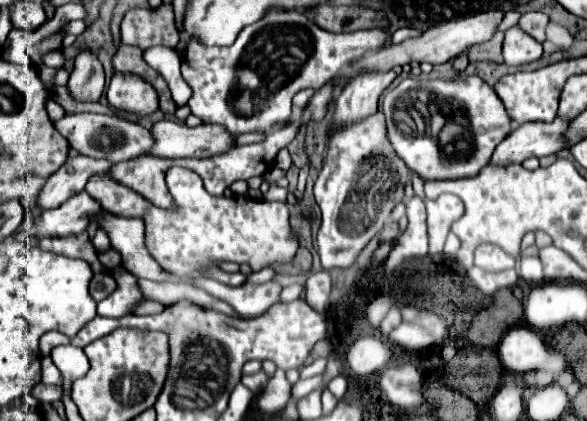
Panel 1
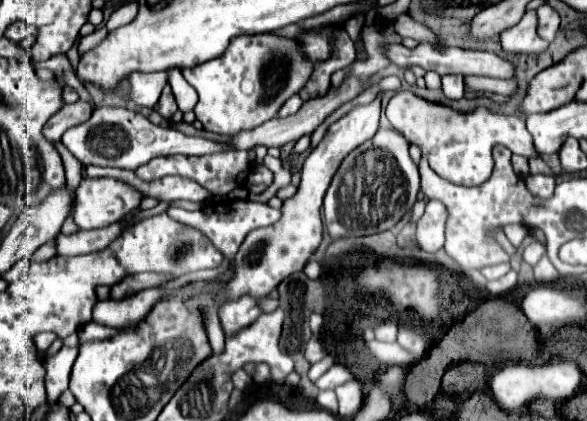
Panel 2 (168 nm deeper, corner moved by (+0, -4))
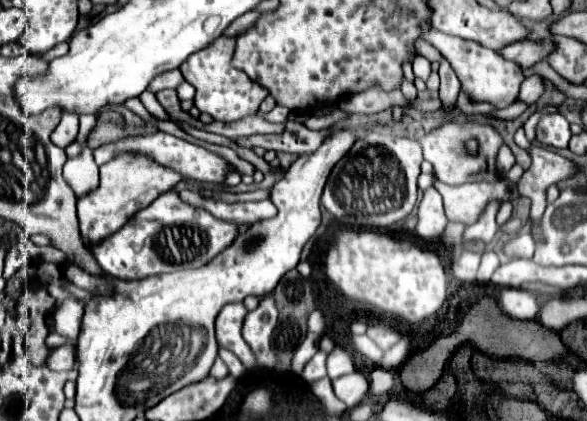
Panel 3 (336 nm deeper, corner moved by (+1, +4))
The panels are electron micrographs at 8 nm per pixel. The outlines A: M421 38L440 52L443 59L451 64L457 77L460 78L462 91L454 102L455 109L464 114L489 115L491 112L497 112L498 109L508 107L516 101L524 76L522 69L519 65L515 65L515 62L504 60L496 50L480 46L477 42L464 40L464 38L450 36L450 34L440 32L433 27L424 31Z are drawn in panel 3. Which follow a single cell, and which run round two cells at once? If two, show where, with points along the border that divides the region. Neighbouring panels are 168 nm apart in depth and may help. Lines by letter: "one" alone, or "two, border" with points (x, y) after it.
A: two, border (462, 91), (473, 99), (484, 100), (498, 108)

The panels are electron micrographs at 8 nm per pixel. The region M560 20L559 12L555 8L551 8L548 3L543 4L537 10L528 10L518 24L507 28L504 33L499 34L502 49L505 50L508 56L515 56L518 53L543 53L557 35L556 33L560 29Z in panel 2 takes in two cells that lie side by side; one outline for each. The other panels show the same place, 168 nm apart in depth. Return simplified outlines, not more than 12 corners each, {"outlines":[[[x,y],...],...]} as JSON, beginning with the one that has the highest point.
{"outlines":[[[548,3],[537,8],[538,35],[553,42],[560,16]],[[537,10],[499,34],[508,56],[539,54],[549,42],[537,33]]]}

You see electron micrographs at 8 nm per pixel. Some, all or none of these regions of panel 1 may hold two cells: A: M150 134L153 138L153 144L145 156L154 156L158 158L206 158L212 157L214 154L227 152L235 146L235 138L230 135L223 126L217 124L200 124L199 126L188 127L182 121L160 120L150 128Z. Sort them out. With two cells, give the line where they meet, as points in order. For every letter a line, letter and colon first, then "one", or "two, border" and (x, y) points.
A: one

